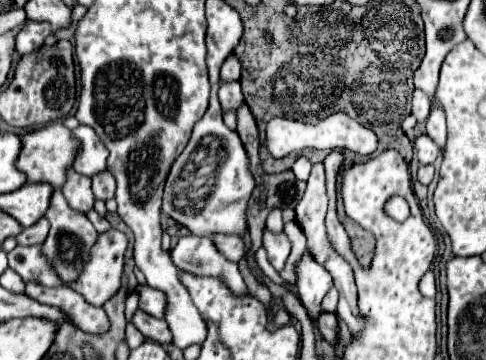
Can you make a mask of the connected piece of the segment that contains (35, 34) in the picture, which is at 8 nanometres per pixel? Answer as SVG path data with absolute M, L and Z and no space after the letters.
M30 22L26 24L26 28L18 34L16 38L16 50L20 56L24 54L32 54L36 50L40 50L44 46L44 40L52 34L50 26L46 22Z

